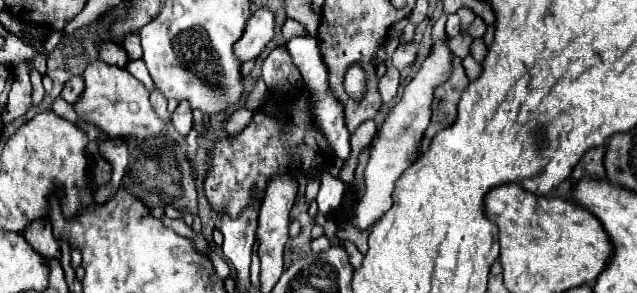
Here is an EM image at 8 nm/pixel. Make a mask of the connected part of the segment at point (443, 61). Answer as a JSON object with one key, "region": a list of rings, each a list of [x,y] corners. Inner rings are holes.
{"region":[[[449,37],[435,41],[429,57],[423,61],[417,75],[411,79],[411,83],[405,87],[401,101],[393,107],[393,111],[387,115],[385,123],[379,127],[377,137],[371,147],[371,157],[365,167],[365,195],[357,201],[351,223],[367,229],[373,223],[379,221],[383,213],[387,213],[393,205],[393,191],[397,179],[403,175],[403,171],[419,157],[419,145],[421,137],[431,121],[431,103],[435,95],[435,87],[443,85],[447,77],[451,77],[453,71],[453,51],[449,47]]]}

